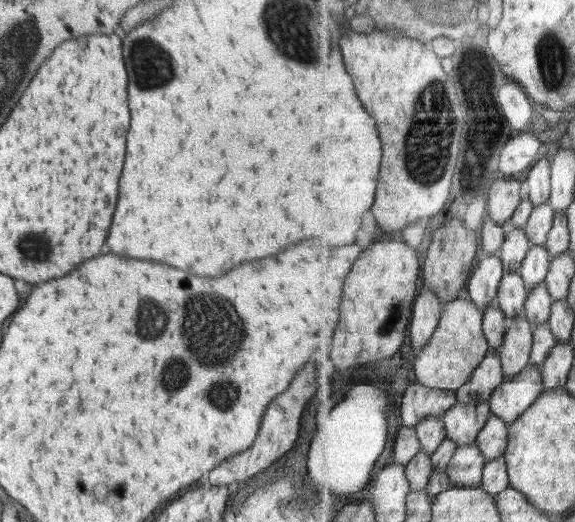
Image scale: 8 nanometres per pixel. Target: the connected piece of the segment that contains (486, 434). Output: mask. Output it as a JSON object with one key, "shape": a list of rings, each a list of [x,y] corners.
{"shape":[[[494,413],[481,431],[478,443],[490,461],[506,456],[510,446],[510,425],[503,417]]]}

